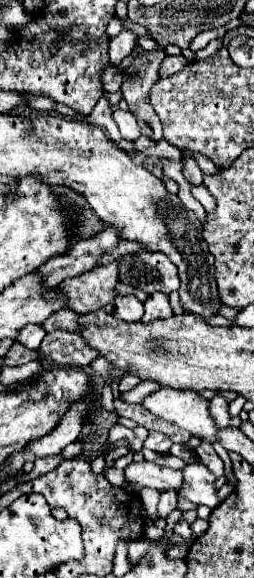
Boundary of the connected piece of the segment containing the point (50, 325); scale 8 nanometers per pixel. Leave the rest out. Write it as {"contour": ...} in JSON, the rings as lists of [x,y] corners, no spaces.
{"contour":[[[61,309],[61,311],[53,313],[53,315],[49,315],[49,319],[41,327],[45,327],[47,333],[57,331],[57,329],[59,331],[81,331],[81,325],[77,323],[77,319],[79,319],[77,313]]]}

